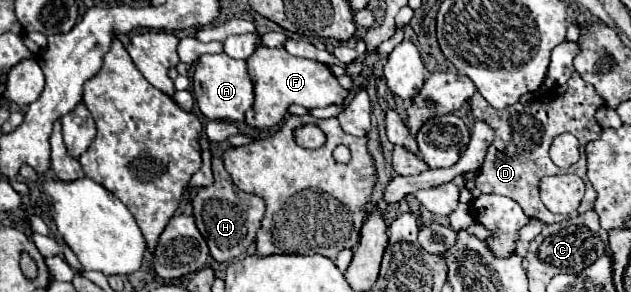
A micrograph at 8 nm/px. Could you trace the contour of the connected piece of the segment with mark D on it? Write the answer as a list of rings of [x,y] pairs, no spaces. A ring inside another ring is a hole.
[[[573,72],[573,76],[569,78],[569,82],[565,86],[559,86],[557,90],[549,90],[545,92],[541,98],[535,98],[527,104],[513,104],[509,108],[503,110],[495,110],[493,106],[489,106],[489,102],[485,102],[485,98],[481,98],[481,94],[475,94],[471,98],[471,110],[475,118],[485,120],[487,124],[491,124],[495,128],[495,140],[487,150],[485,162],[481,166],[481,170],[477,172],[475,178],[475,186],[483,192],[483,194],[501,194],[507,198],[513,198],[529,218],[537,218],[545,224],[559,223],[559,214],[549,212],[541,198],[539,198],[539,180],[547,174],[561,174],[561,172],[573,172],[577,176],[583,178],[585,182],[585,198],[579,206],[579,214],[593,210],[593,202],[597,192],[593,190],[587,174],[585,174],[585,144],[589,140],[595,140],[601,136],[601,126],[595,120],[595,112],[599,108],[603,108],[605,102],[601,102],[601,96],[597,94],[597,90],[593,90],[593,86],[589,86],[577,72]],[[569,132],[573,136],[577,136],[579,140],[579,150],[581,150],[581,158],[575,166],[571,166],[569,170],[561,170],[557,166],[553,166],[551,158],[549,158],[549,146],[553,142],[555,136]]]

